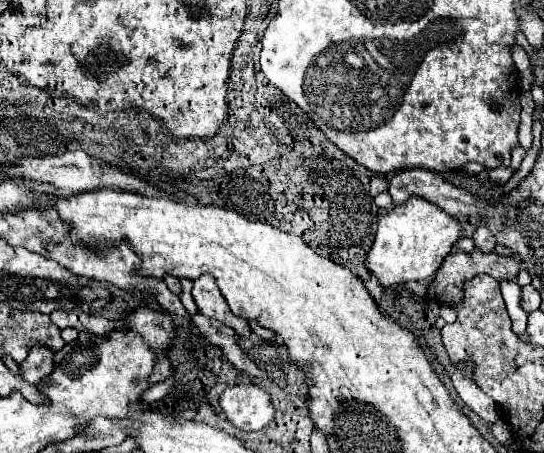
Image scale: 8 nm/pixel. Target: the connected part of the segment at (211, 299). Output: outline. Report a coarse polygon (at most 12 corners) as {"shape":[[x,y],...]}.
{"shape":[[209,273],[193,283],[193,299],[205,317],[249,337],[247,319],[231,313]]}

